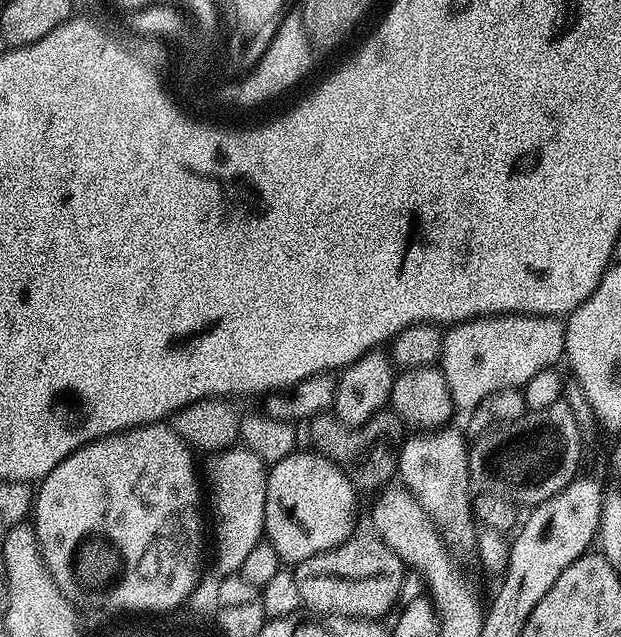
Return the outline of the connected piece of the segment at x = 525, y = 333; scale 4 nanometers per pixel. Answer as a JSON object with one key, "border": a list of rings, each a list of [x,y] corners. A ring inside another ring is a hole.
{"border":[[[502,314],[488,318],[472,318],[470,322],[458,322],[444,331],[445,343],[439,368],[445,373],[451,400],[458,411],[471,412],[491,392],[503,388],[524,388],[531,376],[554,369],[565,353],[565,322],[560,317],[542,318],[528,314]]]}

